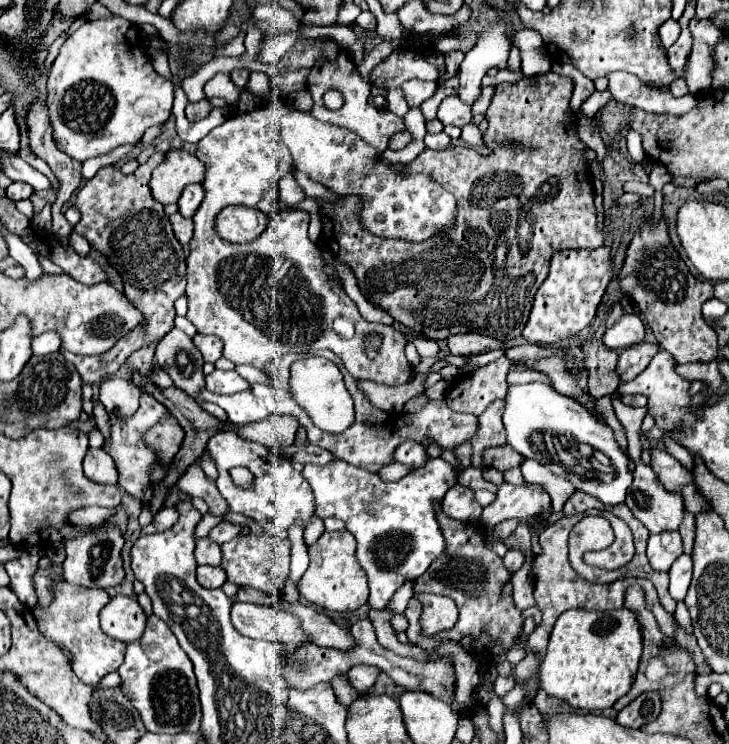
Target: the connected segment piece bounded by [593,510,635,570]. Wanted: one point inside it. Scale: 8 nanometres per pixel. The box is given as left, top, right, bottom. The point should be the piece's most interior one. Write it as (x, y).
(621, 551)

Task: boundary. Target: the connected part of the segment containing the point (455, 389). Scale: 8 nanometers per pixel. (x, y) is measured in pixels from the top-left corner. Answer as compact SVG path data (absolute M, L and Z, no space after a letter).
M501 356L487 366L481 366L467 376L463 376L457 384L451 386L447 392L447 404L453 412L465 412L465 414L475 414L479 416L487 404L493 400L505 400L507 392L507 382L505 376L509 368L517 370L531 370L533 364L525 364L519 360L511 360L507 356Z

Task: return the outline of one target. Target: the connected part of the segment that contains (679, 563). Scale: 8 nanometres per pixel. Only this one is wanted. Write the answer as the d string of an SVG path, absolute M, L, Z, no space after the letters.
M681 554L671 570L669 570L669 578L671 578L671 584L669 584L669 592L675 600L683 600L685 594L687 594L687 588L689 588L689 582L691 582L691 556L685 556Z

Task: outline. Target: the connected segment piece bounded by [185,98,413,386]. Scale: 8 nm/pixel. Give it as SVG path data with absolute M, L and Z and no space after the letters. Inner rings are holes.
M277 98L265 108L257 108L251 114L243 116L231 116L221 126L213 128L203 140L197 144L197 158L205 162L207 174L203 180L205 188L205 200L201 202L201 208L195 212L195 234L191 238L191 252L187 256L187 318L195 324L197 332L201 334L215 334L225 342L225 358L233 364L251 364L259 370L265 370L265 364L269 360L277 360L277 356L283 354L297 354L297 352L317 352L323 348L333 350L345 364L347 370L351 370L353 376L373 380L377 384L387 386L399 386L407 384L413 378L413 366L405 358L405 344L401 332L397 332L393 326L387 324L373 324L367 322L353 300L345 294L343 284L333 280L325 272L325 260L317 244L309 240L308 228L310 216L305 211L281 211L272 214L267 229L257 240L249 244L227 244L227 240L221 240L215 230L215 218L218 213L229 205L246 205L255 207L261 198L263 188L271 188L277 184L277 180L289 172L289 150L281 142L277 142L280 136L280 118L293 110L291 104ZM365 332L381 332L383 344L377 358L367 362L365 350L363 350L363 334Z

